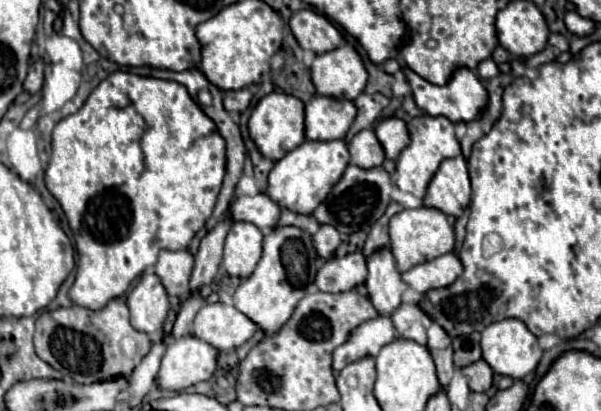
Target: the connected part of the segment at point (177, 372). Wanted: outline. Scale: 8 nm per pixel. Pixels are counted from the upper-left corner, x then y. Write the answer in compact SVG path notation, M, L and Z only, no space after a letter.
M186 334L170 340L162 358L156 384L162 390L182 392L188 386L210 380L216 370L216 350L206 342Z

